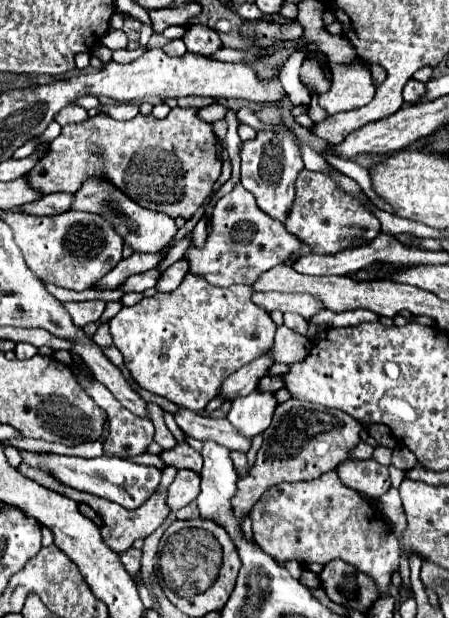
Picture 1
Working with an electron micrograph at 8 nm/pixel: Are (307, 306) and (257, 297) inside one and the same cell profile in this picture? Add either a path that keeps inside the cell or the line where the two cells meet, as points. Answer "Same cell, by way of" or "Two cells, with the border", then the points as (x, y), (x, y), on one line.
Same cell, by way of (282, 299)

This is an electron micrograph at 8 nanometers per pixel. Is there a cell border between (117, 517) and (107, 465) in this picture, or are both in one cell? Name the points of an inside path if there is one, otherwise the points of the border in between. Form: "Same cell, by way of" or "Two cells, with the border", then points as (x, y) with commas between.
Two cells, with the border (72, 488), (115, 501), (123, 508), (127, 508), (127, 510), (136, 510), (149, 500), (153, 494)

